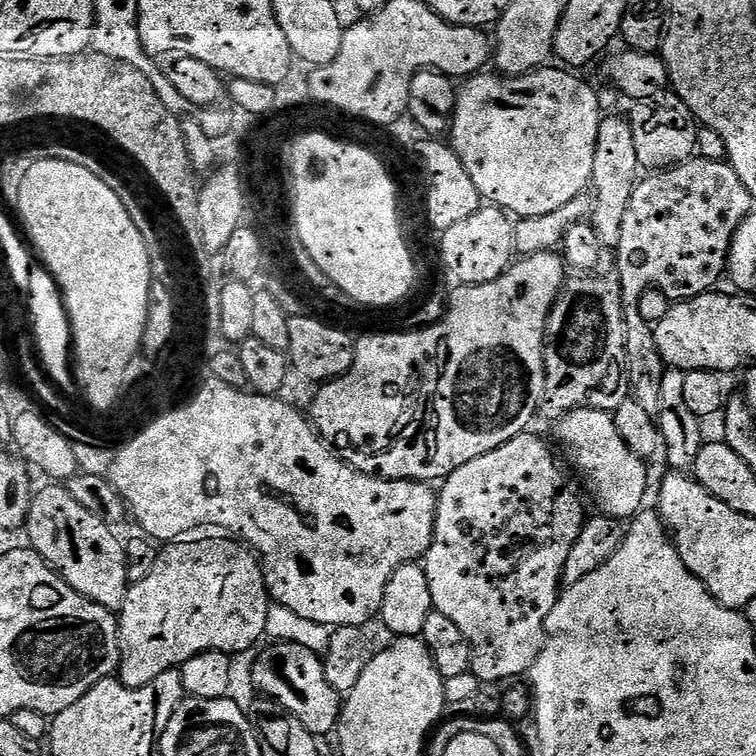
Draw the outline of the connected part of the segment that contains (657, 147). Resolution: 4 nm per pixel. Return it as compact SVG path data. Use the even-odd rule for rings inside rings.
M679 99L666 104L635 103L628 113L628 121L634 134L634 146L641 169L666 170L690 161L698 152L699 123L689 107Z

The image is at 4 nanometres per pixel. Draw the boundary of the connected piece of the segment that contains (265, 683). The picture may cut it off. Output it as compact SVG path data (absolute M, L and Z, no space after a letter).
M297 644L271 645L256 660L252 668L252 680L260 691L261 697L274 700L280 704L311 736L323 738L337 731L340 727L340 714L342 711L342 692L335 683L328 679L328 669L325 661L317 653L311 652Z

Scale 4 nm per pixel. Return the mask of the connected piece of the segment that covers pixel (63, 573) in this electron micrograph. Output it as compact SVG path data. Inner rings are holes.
M48 486L35 493L32 498L32 505L28 511L28 522L26 533L32 539L31 547L53 568L60 577L78 594L82 594L88 600L93 600L98 606L119 610L124 607L124 599L128 597L128 575L126 566L128 565L128 553L125 545L120 544L120 540L99 520L96 512L86 510L68 493L67 487Z

